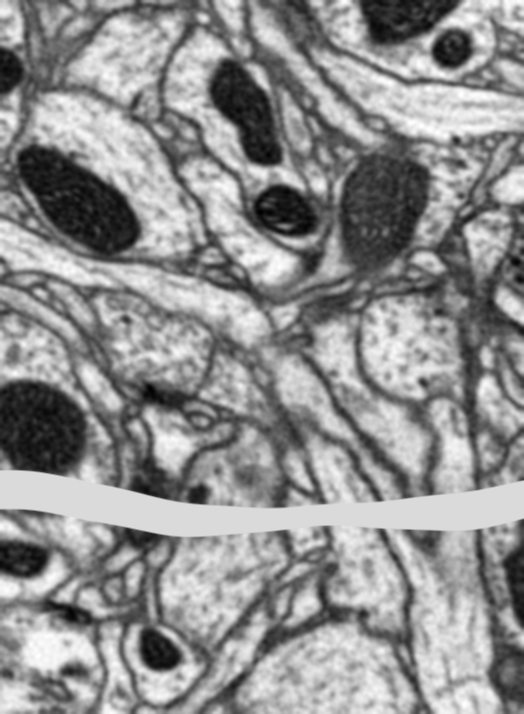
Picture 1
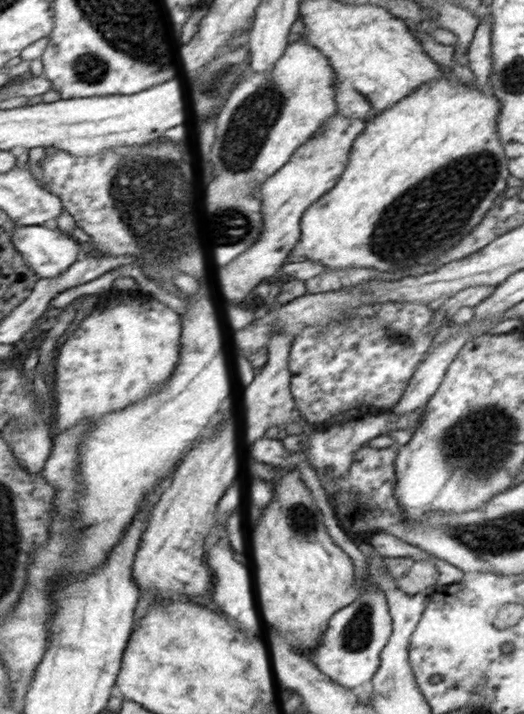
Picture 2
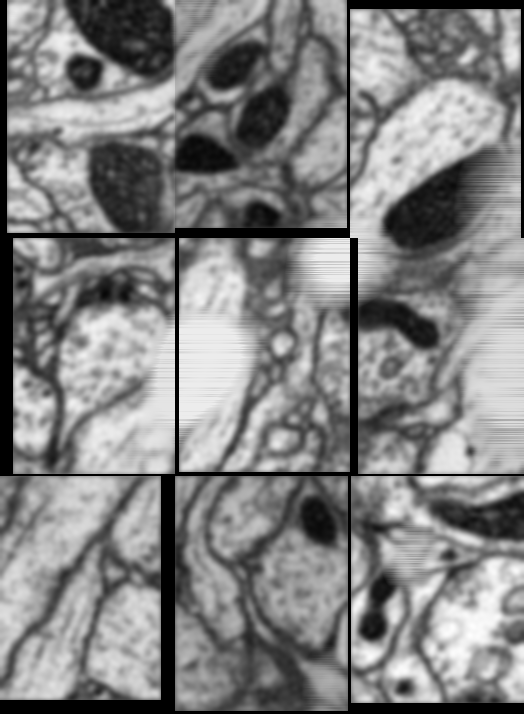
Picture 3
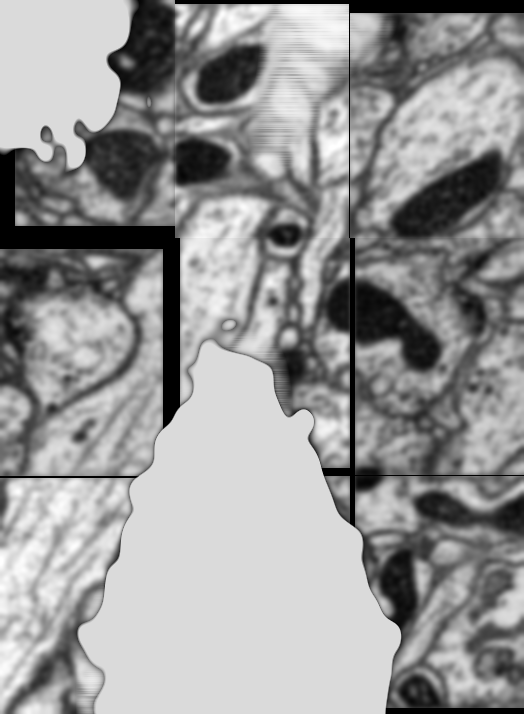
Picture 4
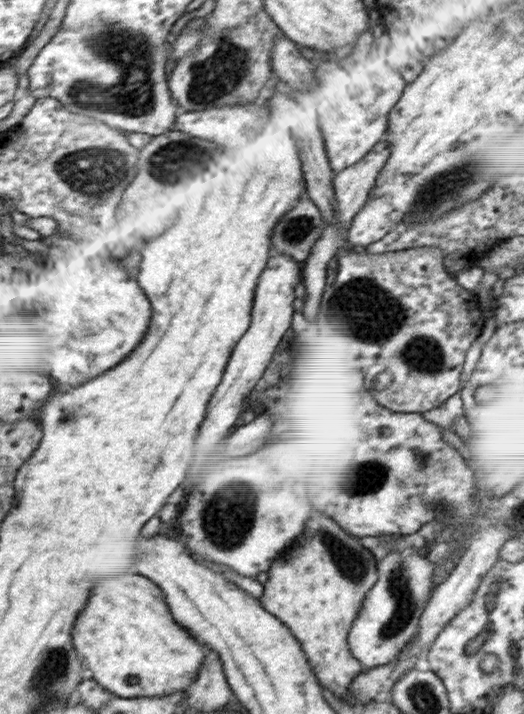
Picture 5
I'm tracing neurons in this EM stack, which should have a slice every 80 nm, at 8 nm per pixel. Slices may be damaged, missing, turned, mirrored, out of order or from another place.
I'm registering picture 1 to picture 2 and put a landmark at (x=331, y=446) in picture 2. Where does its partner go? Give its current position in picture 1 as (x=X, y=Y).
(x=172, y=426)

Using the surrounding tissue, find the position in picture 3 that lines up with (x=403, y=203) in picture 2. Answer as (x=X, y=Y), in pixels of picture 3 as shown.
(x=412, y=209)

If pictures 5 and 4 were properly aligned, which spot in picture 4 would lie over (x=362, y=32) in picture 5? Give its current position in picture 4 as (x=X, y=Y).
(x=369, y=38)

